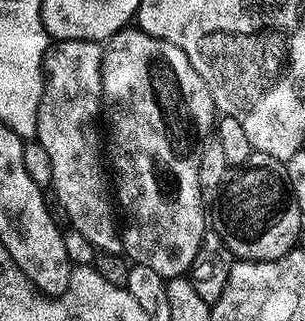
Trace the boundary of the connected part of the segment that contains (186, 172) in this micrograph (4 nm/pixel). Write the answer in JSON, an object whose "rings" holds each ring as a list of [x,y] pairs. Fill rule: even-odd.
{"rings":[[[126,28],[104,43],[101,97],[103,126],[105,122],[109,129],[107,162],[115,183],[116,201],[125,205],[124,225],[125,222],[129,225],[126,230],[124,227],[120,231],[124,253],[136,265],[151,268],[166,280],[188,275],[195,260],[195,252],[199,252],[199,244],[207,229],[207,210],[205,214],[206,207],[199,188],[201,148],[198,145],[197,129],[214,125],[215,107],[211,92],[203,76],[193,73],[187,56],[175,48],[175,44],[151,36],[140,28]]]}

